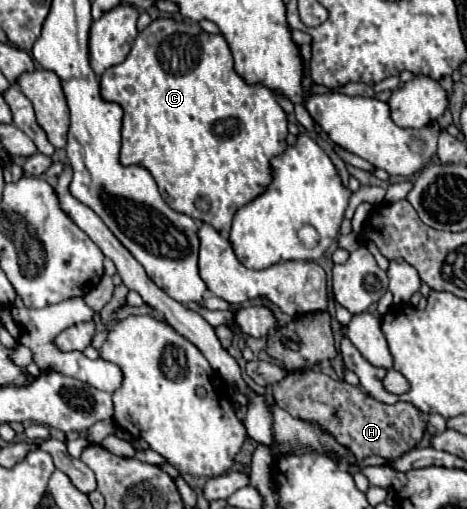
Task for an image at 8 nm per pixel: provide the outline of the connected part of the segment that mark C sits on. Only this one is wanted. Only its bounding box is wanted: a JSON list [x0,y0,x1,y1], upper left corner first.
[100,17,288,237]

